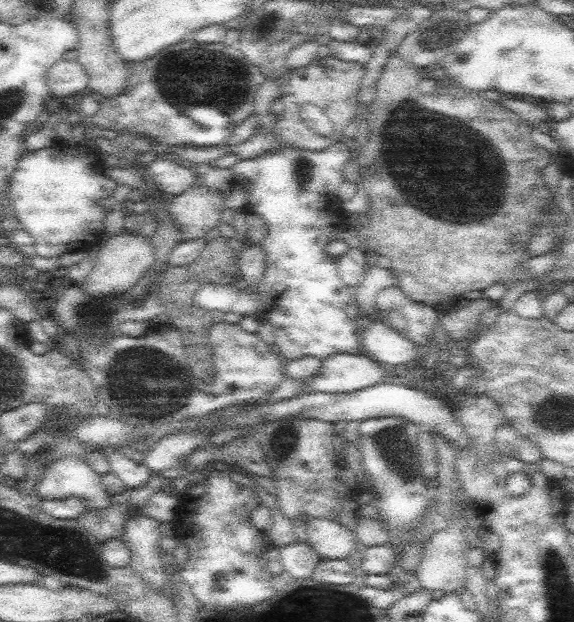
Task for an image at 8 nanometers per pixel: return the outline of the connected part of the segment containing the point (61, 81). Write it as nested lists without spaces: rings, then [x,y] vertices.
[[[77,59],[57,61],[47,73],[47,84],[54,97],[88,92],[89,75]]]

